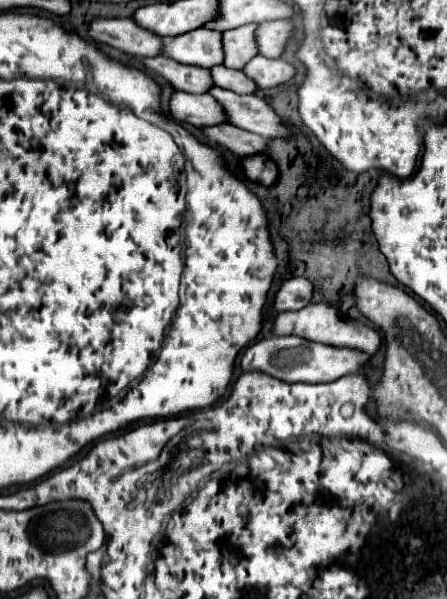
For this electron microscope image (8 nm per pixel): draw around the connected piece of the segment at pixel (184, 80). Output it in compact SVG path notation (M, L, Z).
M159 55L153 59L143 59L143 65L147 69L159 73L161 77L165 77L175 89L187 91L193 95L203 95L215 85L209 69L195 67L195 65L183 65L165 55Z

